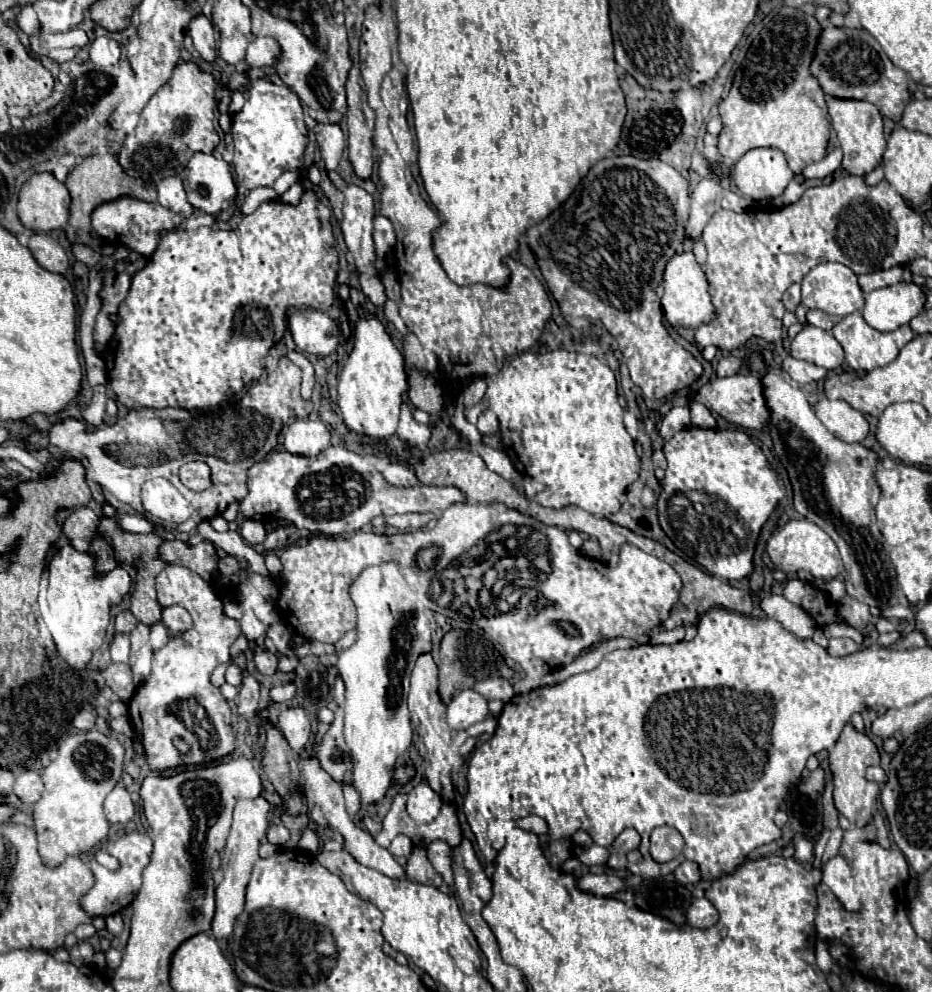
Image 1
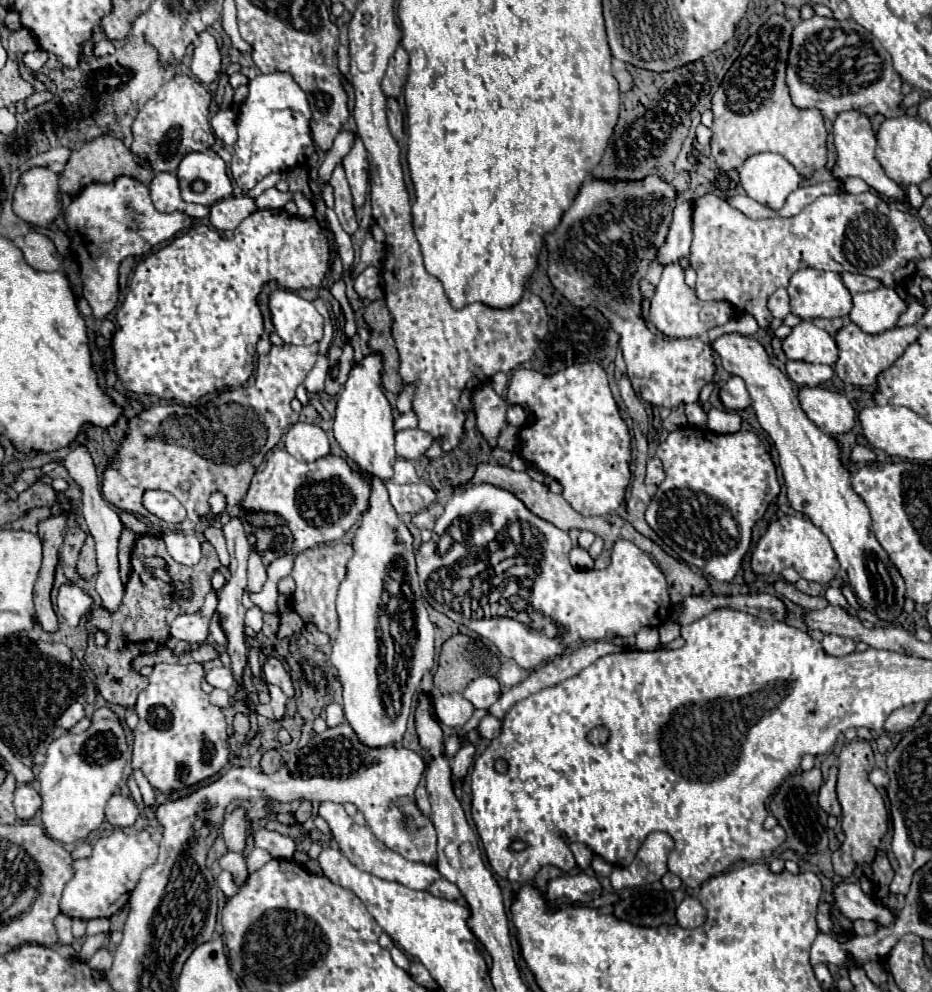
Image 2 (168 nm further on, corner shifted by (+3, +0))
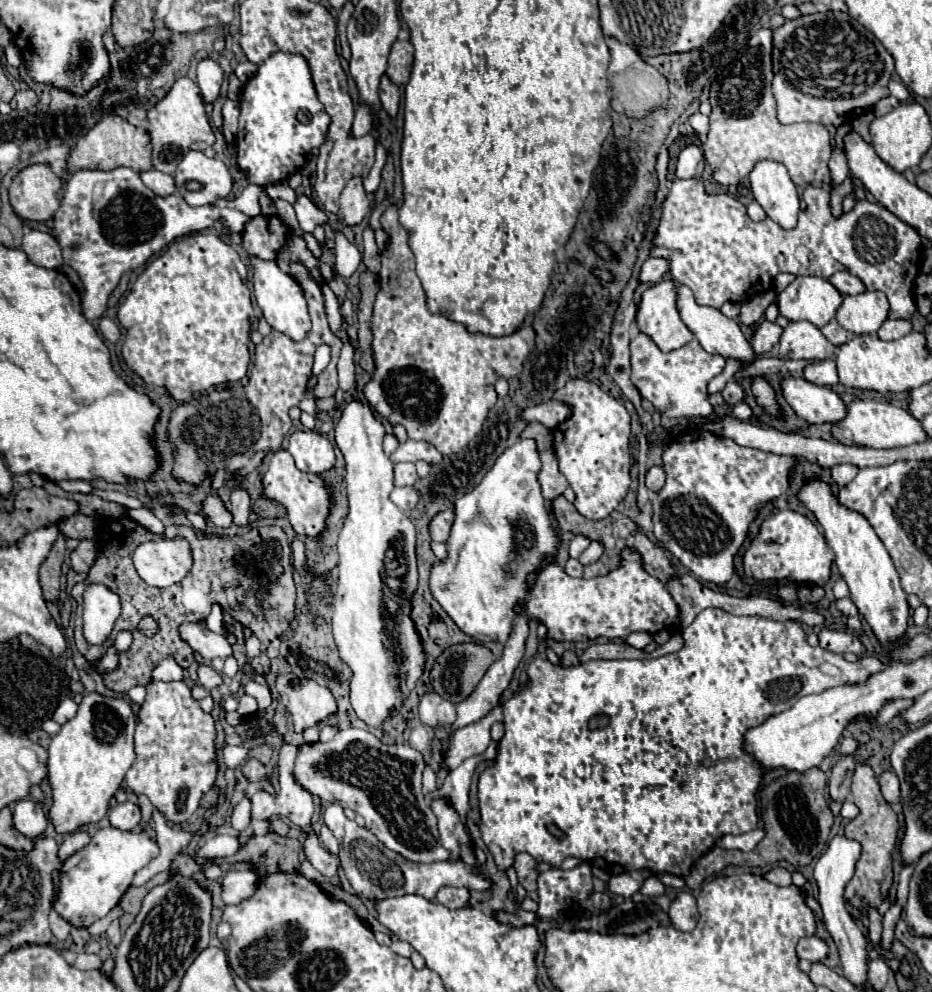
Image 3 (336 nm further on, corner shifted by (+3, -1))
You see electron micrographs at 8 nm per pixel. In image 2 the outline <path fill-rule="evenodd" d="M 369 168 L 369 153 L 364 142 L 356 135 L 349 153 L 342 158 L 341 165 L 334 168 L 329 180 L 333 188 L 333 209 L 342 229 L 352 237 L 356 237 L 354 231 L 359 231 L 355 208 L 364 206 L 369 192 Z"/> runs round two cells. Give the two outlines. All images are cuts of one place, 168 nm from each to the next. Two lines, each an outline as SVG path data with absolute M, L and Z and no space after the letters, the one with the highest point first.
M355 136L349 153L342 158L341 167L344 169L352 192L355 208L363 207L369 192L369 168L371 168L371 164L369 153L366 152L364 142L359 136Z
M337 165L332 172L332 176L329 180L329 185L333 188L334 196L334 210L337 213L338 219L342 225L342 229L352 236L356 237L356 233L359 231L359 225L356 222L356 211L353 203L352 192L350 190L348 181L344 169L341 165Z

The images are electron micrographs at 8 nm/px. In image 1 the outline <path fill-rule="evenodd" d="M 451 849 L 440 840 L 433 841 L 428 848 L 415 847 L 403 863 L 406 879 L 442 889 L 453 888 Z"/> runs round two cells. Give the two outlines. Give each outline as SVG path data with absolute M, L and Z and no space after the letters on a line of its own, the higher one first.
M435 840L426 848L426 856L435 871L441 874L445 887L453 888L451 847L445 841Z
M415 847L411 855L405 859L406 879L416 881L422 885L429 885L445 889L443 877L437 873L426 856L426 848Z

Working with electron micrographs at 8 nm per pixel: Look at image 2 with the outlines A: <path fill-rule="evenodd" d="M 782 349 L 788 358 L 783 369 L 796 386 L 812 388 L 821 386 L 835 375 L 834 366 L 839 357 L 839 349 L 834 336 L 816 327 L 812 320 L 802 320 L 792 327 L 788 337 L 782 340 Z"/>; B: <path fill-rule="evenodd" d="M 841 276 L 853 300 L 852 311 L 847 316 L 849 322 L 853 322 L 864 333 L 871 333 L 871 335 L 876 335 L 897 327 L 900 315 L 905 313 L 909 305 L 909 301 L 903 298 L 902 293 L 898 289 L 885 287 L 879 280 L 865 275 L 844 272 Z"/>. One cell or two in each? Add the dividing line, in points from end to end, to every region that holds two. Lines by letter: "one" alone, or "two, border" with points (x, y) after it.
A: two, border (788, 360), (804, 360), (812, 363), (829, 364), (833, 367)
B: two, border (882, 286), (856, 292), (852, 296)

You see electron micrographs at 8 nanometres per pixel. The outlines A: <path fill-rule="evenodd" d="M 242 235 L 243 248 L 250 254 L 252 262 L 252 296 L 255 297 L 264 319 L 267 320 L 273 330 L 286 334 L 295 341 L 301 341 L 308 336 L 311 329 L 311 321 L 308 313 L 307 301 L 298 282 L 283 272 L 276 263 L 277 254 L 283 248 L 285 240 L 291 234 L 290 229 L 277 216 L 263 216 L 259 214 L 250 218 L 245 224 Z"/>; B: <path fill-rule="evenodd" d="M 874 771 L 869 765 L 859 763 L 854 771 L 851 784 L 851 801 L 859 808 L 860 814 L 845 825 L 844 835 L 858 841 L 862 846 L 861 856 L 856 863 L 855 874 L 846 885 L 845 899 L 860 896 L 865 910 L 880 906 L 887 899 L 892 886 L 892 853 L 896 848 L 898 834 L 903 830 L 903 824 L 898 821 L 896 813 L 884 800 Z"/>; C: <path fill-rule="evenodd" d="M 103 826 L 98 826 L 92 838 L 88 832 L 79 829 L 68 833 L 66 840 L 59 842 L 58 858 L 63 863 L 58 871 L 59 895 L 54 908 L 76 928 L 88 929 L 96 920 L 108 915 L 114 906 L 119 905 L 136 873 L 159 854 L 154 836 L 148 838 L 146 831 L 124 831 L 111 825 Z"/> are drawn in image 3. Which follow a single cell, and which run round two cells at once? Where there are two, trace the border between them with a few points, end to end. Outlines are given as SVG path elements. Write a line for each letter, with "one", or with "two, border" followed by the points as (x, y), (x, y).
A: two, border (250, 254), (264, 259), (275, 259)
B: one
C: two, border (91, 838), (83, 847), (62, 860)

